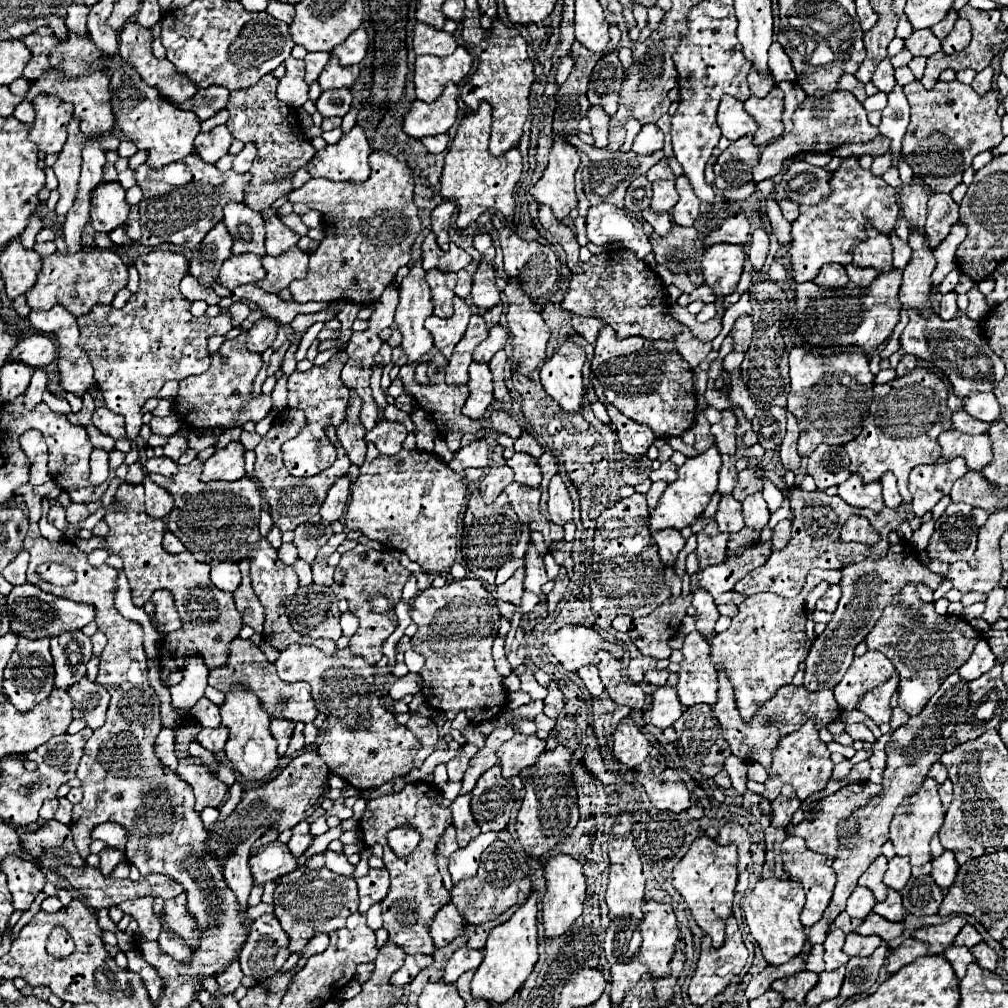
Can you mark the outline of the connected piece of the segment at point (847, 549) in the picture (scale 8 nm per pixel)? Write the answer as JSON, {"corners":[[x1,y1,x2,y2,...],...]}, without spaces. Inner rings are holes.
{"corners":[[751,466,751,468,745,468,739,472,739,482,733,490,733,498,735,500,745,500,745,496,751,496,755,492,761,492,763,490,763,484,765,480,773,482,785,498,789,498,791,502,791,512,793,512,793,528,791,528,791,540,785,548,781,550,775,550,771,552,771,558,767,560,765,566,761,568,755,568,753,572,749,572,743,580,739,580,735,584,735,592,743,594,743,596,749,596,749,594,755,594,755,592,773,592,773,594,779,594,783,598,793,598,801,592,803,584,805,584,805,576,811,568,845,568,849,564,857,564,865,558,883,558,889,550,889,532,895,532,901,522,907,520,907,514,905,514,905,508,899,506,897,510,889,510,889,508,883,508,881,514,875,514,872,510,859,510,859,508,853,508,849,506,841,496,827,496,825,492,821,490,815,490,815,492,805,492,801,490,799,486,787,486,785,478,779,476,775,470,763,470,765,476,763,478,757,478,757,466],[851,514,866,514,866,517,870,520,871,525,879,532,881,536,881,542,875,544,875,546,865,546,865,544,843,544,839,540,839,530,843,528,845,520,851,516]]}

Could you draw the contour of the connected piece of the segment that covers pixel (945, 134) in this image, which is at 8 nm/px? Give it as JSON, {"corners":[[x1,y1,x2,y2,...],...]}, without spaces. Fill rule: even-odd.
{"corners":[[913,80,903,86,903,92,911,104,911,122,903,140,903,160,933,192,951,192,961,184,961,176,971,166,973,156,991,150,1003,140,1001,118,997,116,999,94,989,90,981,96,957,80,939,80,931,90,923,88,921,80]]}

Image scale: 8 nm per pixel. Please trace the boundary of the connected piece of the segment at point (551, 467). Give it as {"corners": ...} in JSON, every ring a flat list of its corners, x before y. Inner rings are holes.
{"corners":[[545,452,545,454,543,454,537,462,539,462,541,472,543,472,543,482,541,482,539,490,541,490,541,494,543,494,543,496,547,496,547,486,549,486,549,480,557,474,557,460,553,458,553,454,551,454,551,452]]}

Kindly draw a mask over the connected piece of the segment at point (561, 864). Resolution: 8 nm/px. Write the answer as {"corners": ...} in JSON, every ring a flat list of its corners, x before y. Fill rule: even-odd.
{"corners":[[557,854,545,862,545,878,547,878,547,894,543,896,543,926,545,926,545,938,557,938,563,932,571,928,571,924,581,916,583,912,583,900,585,900,585,878,583,878,583,866,567,856]]}

